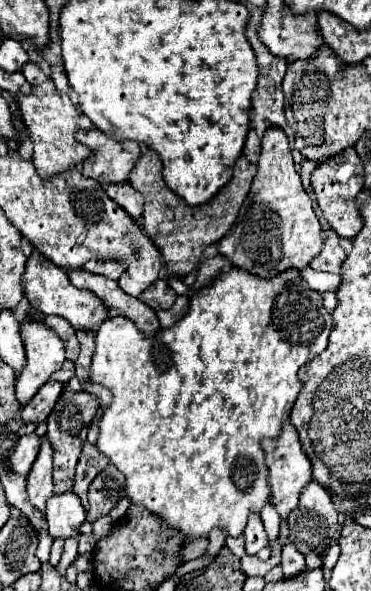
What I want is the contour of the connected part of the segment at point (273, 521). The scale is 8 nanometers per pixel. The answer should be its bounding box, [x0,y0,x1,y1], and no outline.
[260,502,280,548]

